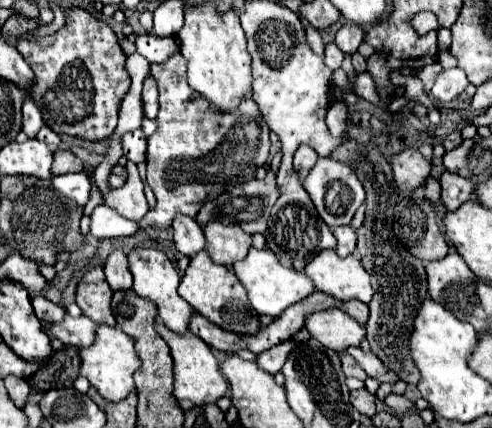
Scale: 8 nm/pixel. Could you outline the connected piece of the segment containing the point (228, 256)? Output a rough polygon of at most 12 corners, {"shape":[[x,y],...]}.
{"shape":[[238,225],[204,227],[212,261],[232,267],[248,255],[252,237]]}

